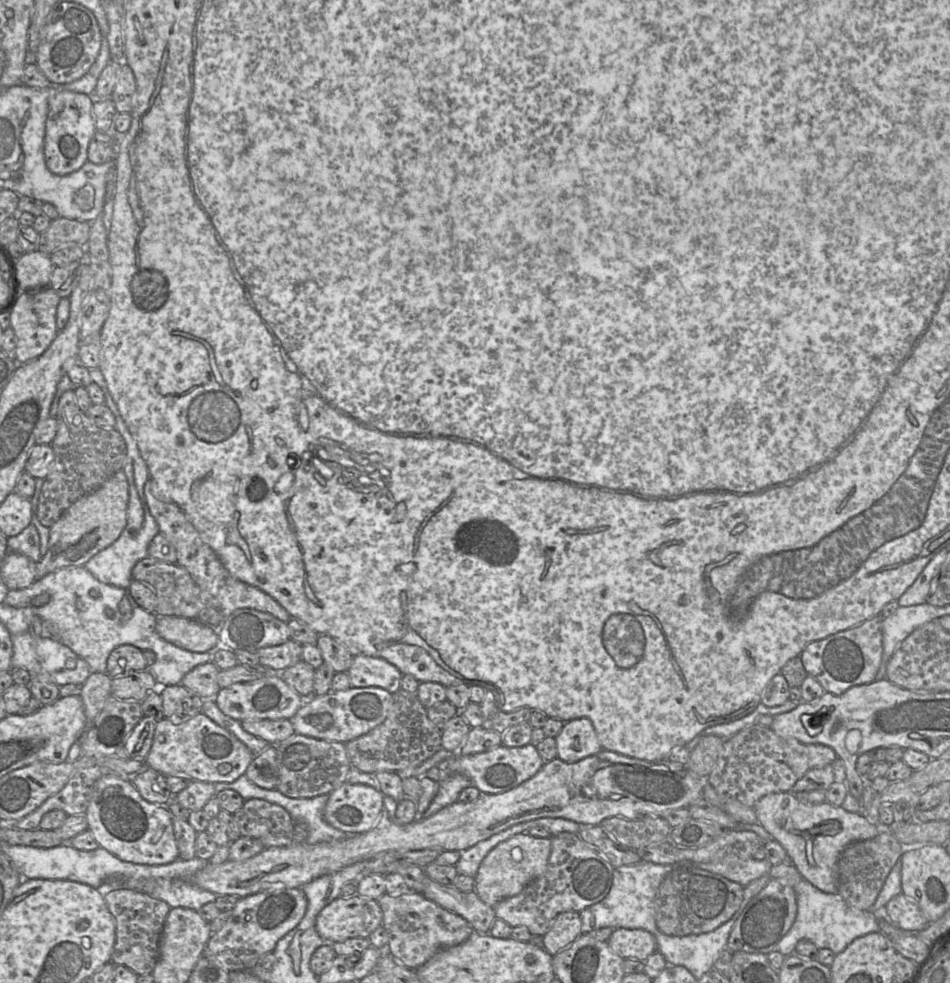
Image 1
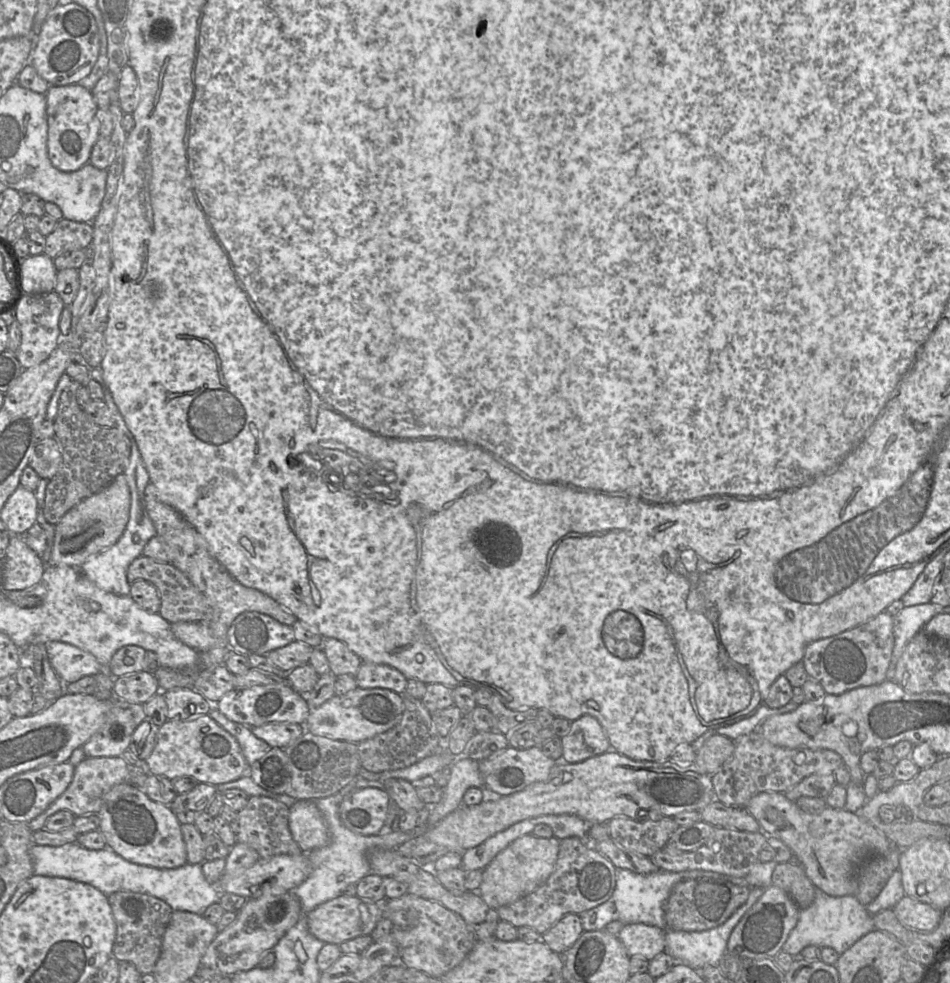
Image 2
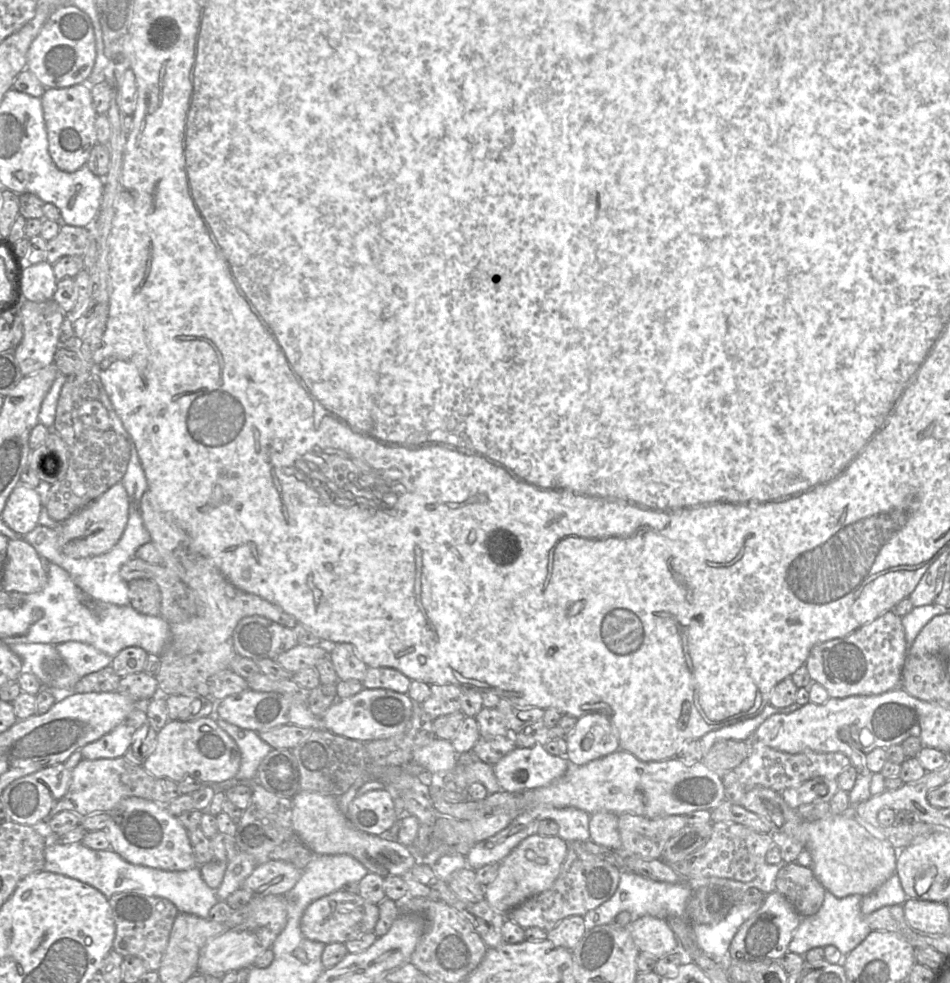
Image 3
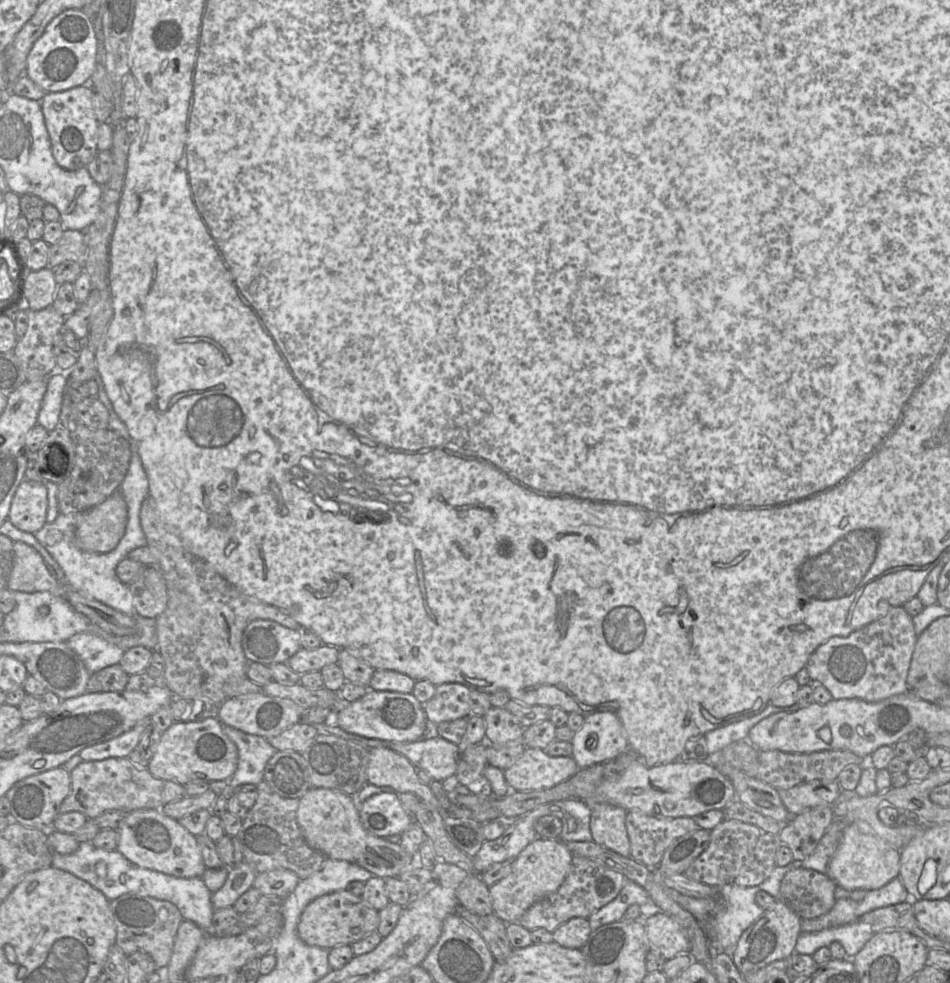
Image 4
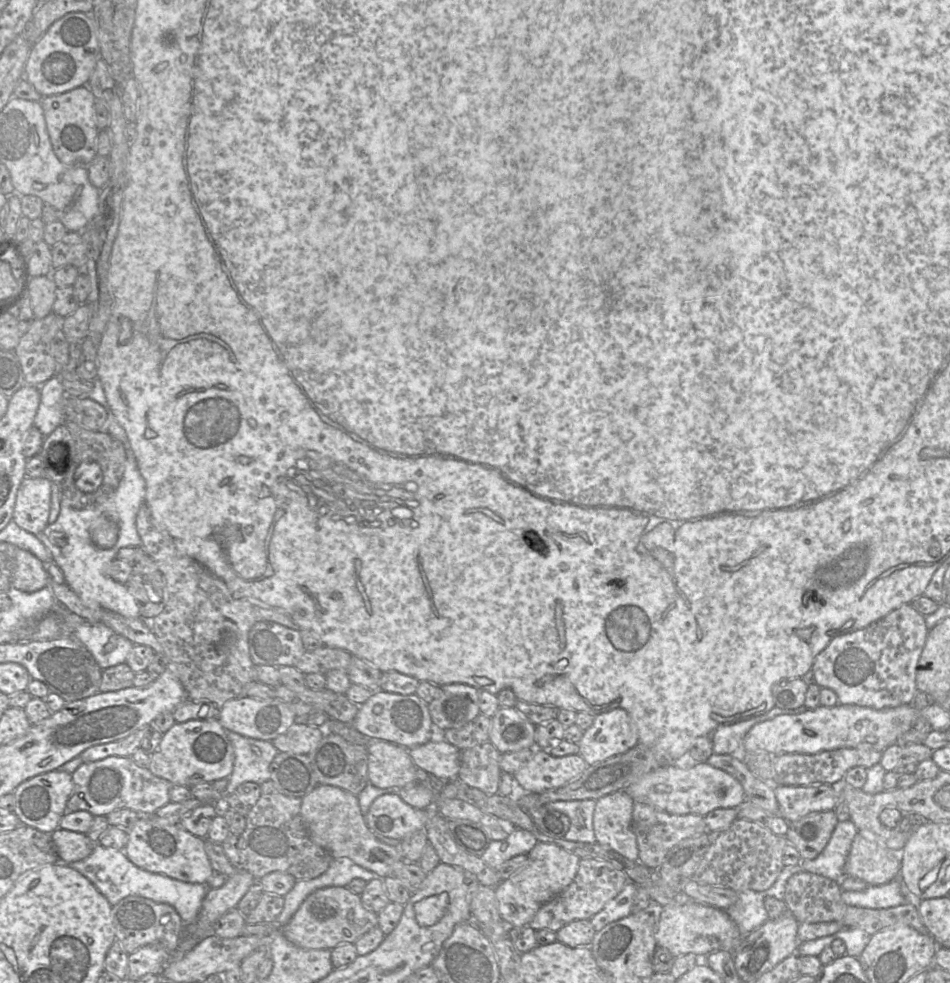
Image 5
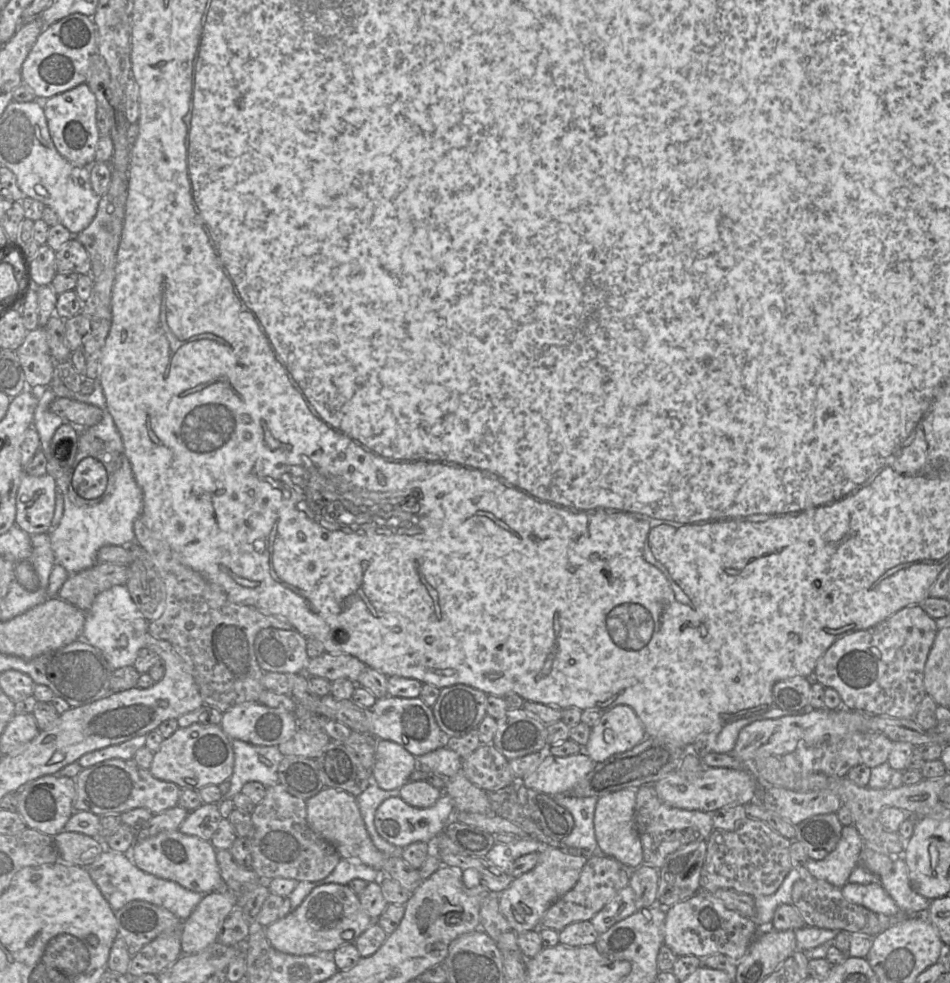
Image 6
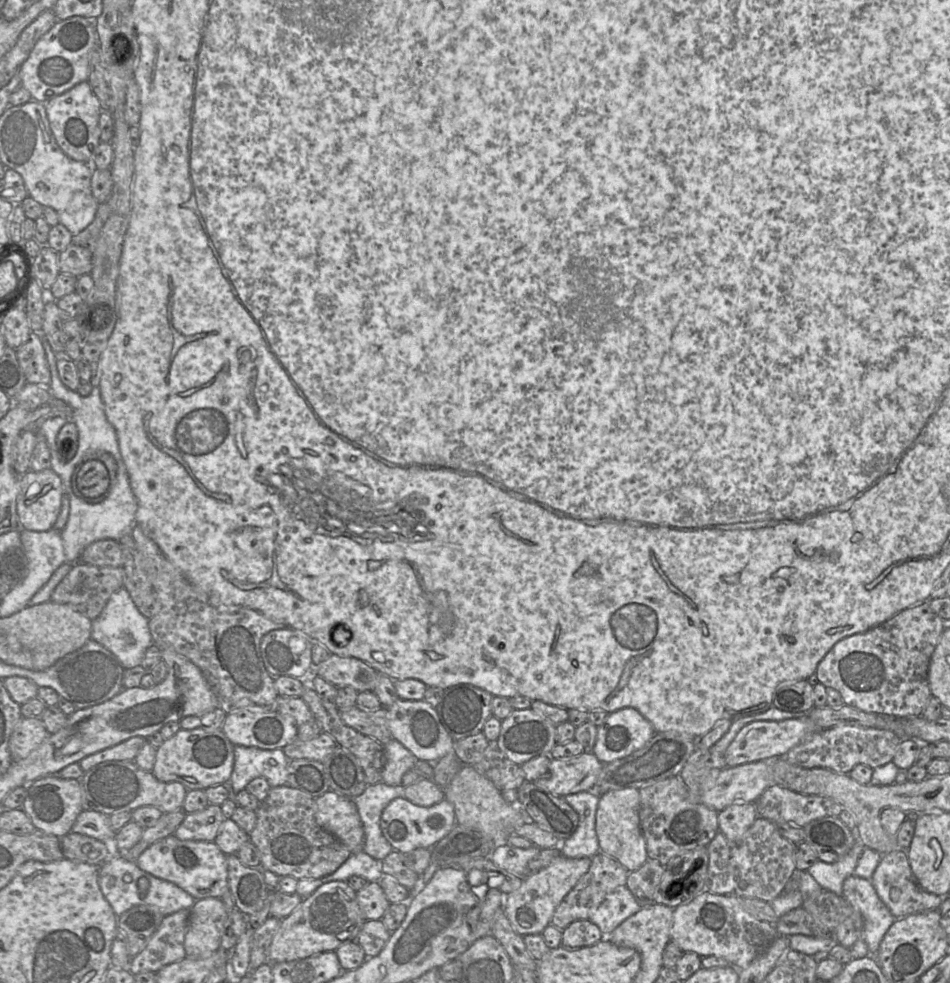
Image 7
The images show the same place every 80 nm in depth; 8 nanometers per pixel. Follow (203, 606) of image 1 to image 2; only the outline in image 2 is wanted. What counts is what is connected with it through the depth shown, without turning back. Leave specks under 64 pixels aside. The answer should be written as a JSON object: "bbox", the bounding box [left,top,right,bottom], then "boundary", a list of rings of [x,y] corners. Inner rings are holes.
{"bbox":[127,556,212,623],"boundary":[[[146,556],[136,558],[127,569],[130,583],[142,579],[153,584],[161,600],[159,614],[169,623],[200,622],[208,623],[212,619],[212,608],[207,598],[201,593],[188,577],[171,563],[155,561]]]}

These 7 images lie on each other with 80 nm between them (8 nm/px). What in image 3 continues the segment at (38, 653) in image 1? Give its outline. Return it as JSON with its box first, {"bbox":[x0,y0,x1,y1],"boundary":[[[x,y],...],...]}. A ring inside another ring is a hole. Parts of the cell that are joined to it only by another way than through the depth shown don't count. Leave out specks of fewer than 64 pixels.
{"bbox":[54,641,112,678],"boundary":[[[68,641],[54,646],[67,666],[80,678],[112,663],[112,657],[86,643]]]}

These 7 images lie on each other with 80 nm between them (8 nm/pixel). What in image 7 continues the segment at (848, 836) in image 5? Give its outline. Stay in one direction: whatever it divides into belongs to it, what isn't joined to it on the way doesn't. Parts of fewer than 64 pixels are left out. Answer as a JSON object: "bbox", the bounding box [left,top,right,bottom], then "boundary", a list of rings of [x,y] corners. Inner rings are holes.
{"bbox":[808,839,866,895],"boundary":[[[856,839],[851,850],[840,859],[833,863],[818,860],[808,869],[808,872],[822,889],[842,895],[843,882],[847,877],[853,875],[864,848],[866,847],[861,839]]]}

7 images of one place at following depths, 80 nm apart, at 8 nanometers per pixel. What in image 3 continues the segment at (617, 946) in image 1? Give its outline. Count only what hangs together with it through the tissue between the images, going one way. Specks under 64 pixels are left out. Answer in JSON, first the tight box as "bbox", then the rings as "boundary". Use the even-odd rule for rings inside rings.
{"bbox":[629,916,679,959],"boundary":[[[654,916],[635,918],[629,925],[635,945],[640,952],[660,959],[679,948],[677,938],[668,922]]]}

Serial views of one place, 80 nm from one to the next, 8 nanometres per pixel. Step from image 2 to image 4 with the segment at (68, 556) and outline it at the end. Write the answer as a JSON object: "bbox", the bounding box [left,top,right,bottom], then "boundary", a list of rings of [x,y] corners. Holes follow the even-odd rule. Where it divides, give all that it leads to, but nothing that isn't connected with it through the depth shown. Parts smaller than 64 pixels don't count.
{"bbox":[76,492,127,553],"boundary":[[[115,492],[92,509],[78,515],[76,544],[85,552],[108,553],[122,539],[127,520],[126,502],[120,492]]]}

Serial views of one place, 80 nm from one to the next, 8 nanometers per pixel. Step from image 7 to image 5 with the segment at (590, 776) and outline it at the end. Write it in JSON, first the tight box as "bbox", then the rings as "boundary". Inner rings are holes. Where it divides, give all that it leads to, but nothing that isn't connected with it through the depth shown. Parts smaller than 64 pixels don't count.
{"bbox":[513,748,587,792],"boundary":[[[536,748],[532,758],[513,777],[524,790],[543,792],[578,778],[587,767],[579,754],[555,757],[548,750]]]}

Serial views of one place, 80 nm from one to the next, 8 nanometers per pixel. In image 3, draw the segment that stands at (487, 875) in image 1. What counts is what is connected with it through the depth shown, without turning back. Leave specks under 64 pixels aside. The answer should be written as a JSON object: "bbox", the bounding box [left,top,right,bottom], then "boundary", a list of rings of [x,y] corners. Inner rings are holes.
{"bbox":[484,833,568,914],"boundary":[[[537,833],[525,838],[499,865],[496,879],[484,887],[485,900],[496,911],[507,914],[528,898],[548,890],[557,879],[566,858],[568,844],[556,836]]]}

